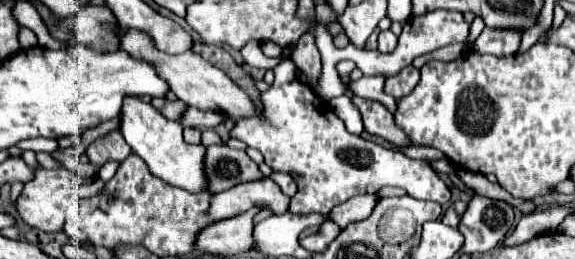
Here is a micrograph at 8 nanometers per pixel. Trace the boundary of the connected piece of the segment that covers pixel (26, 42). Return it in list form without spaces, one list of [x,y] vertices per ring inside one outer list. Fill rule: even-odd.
[[[20,26],[18,30],[18,42],[22,48],[32,48],[32,46],[38,46],[38,40],[36,40],[36,34],[26,28],[26,26]]]

